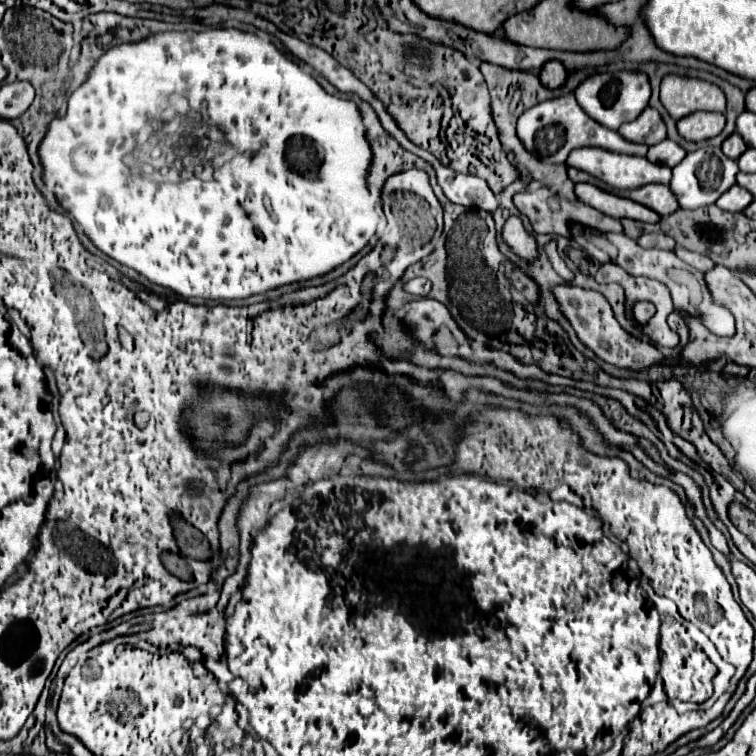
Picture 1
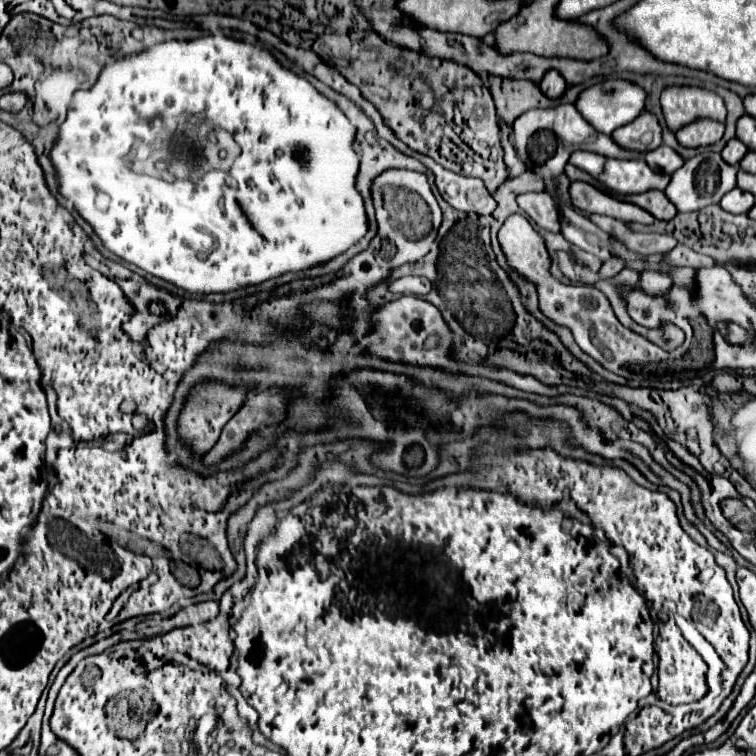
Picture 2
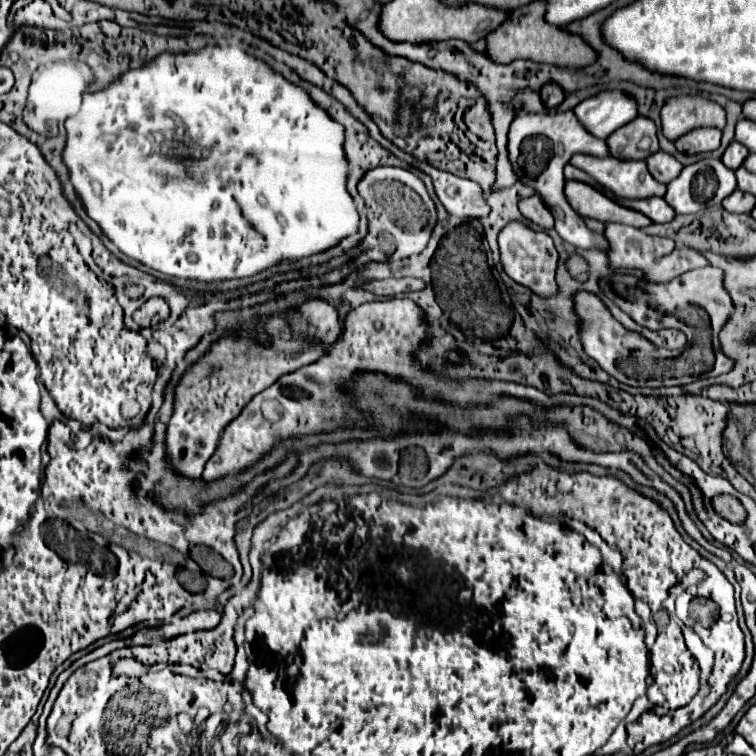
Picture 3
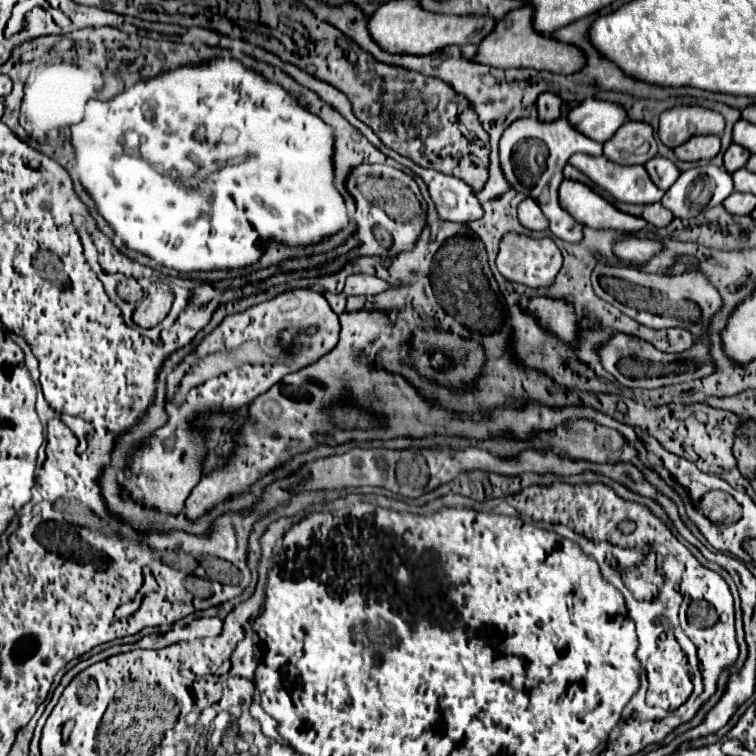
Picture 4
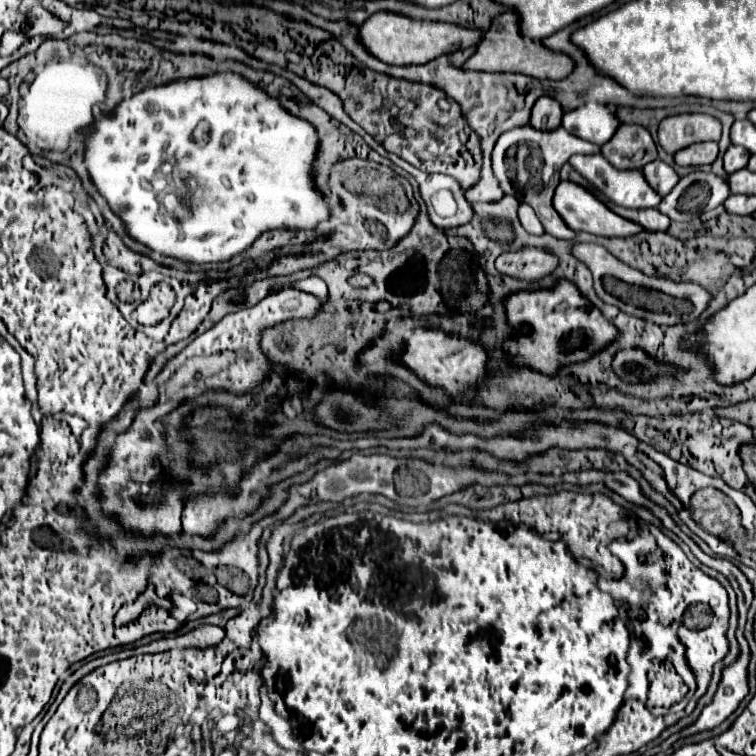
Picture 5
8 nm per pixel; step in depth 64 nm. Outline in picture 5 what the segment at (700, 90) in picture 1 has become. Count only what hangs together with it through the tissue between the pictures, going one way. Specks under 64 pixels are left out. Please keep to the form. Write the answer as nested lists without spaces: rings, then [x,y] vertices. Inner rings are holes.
[[[680,114],[666,118],[658,128],[658,142],[668,154],[676,154],[696,142],[718,142],[722,126],[706,114]]]

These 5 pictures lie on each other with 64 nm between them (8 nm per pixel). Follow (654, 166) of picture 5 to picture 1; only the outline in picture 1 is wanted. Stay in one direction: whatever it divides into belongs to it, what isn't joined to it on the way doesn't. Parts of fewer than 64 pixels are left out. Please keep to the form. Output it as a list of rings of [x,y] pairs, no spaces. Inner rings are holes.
[[[664,140],[664,142],[656,144],[656,146],[652,146],[648,150],[648,154],[646,154],[646,158],[650,162],[664,164],[668,168],[674,168],[676,164],[680,164],[684,156],[686,156],[686,152],[676,142],[672,142],[672,140]]]

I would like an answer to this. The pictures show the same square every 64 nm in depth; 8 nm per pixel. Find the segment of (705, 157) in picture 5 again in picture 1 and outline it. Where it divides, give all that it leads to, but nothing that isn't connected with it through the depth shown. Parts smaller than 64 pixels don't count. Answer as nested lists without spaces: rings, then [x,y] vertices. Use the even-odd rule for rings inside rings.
[[[694,112],[692,116],[686,116],[684,120],[680,120],[676,126],[682,138],[690,142],[702,142],[718,136],[724,124],[726,124],[724,114],[716,116],[716,112]]]

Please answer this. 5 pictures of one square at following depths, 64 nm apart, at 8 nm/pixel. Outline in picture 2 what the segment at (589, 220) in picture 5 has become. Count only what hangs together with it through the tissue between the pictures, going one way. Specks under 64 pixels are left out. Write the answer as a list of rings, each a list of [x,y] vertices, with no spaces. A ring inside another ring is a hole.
[[[572,182],[570,198],[572,198],[574,208],[580,212],[602,214],[602,216],[610,216],[622,222],[638,222],[638,224],[654,222],[654,216],[648,216],[648,212],[644,212],[642,208],[636,208],[634,204],[628,204],[628,202],[620,202],[586,182]]]

